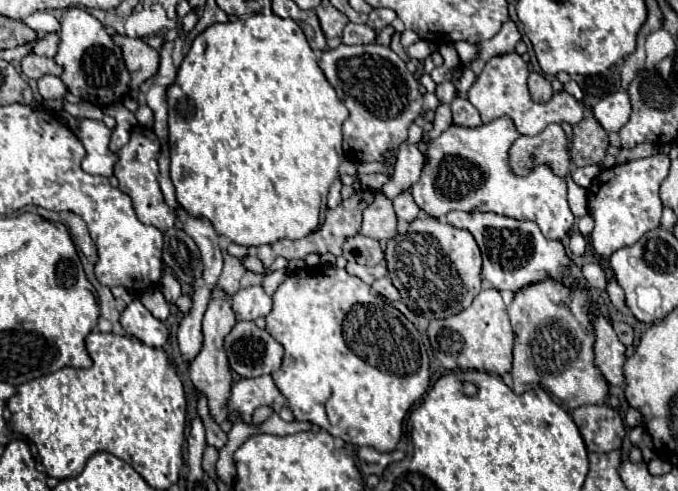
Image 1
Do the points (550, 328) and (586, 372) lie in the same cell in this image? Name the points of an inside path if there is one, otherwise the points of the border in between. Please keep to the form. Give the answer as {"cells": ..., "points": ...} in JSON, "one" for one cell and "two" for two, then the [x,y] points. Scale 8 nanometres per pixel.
{"cells":"one","points":[[571,351]]}

